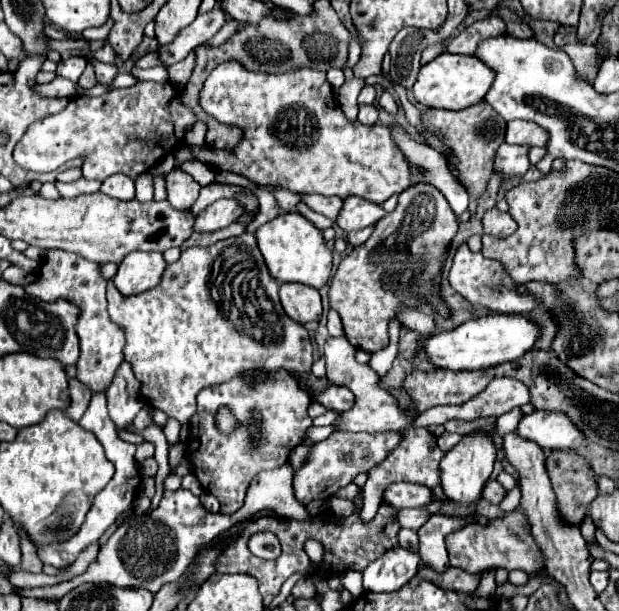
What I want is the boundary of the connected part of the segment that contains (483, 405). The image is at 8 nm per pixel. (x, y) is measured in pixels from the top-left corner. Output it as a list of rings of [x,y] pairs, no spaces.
[[[496,377],[478,397],[474,397],[462,405],[454,405],[454,407],[426,409],[426,413],[420,413],[412,421],[412,425],[430,427],[430,425],[442,425],[450,419],[474,421],[480,417],[500,417],[514,407],[526,405],[528,401],[530,401],[530,395],[528,395],[526,385],[522,385],[516,379]]]

